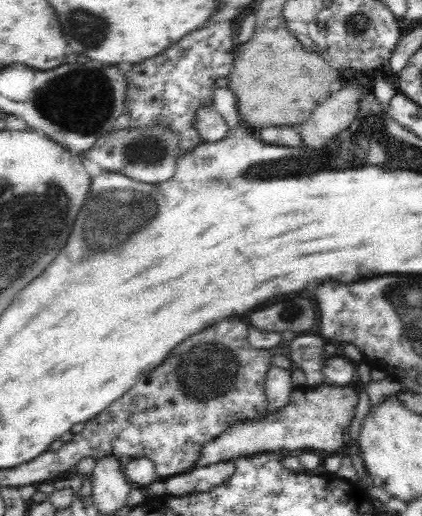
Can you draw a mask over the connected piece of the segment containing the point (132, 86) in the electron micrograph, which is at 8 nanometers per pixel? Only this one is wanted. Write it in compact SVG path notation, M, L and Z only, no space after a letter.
M225 20L208 24L204 29L192 31L182 41L174 42L170 49L164 49L132 67L126 67L126 63L118 65L125 73L128 90L126 92L125 112L130 113L131 128L154 123L167 123L181 137L182 155L190 151L192 147L200 145L200 136L194 125L194 113L198 105L210 105L212 91L214 91L215 79L228 75L234 51L235 38L232 38L232 22Z

